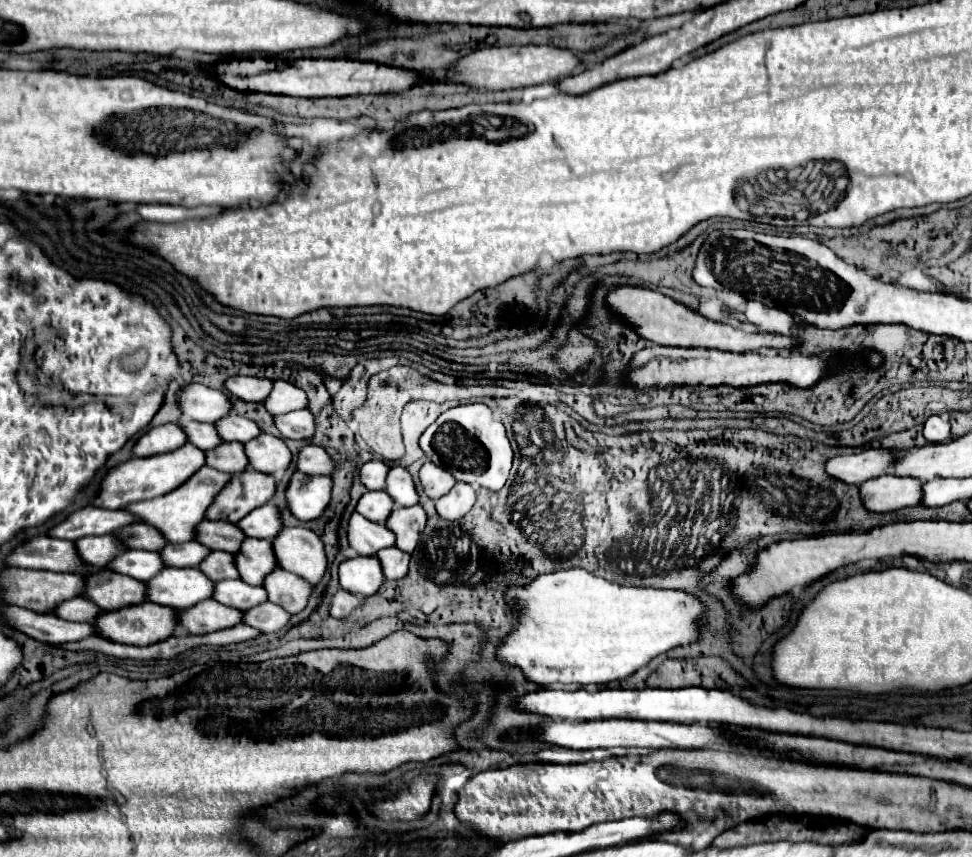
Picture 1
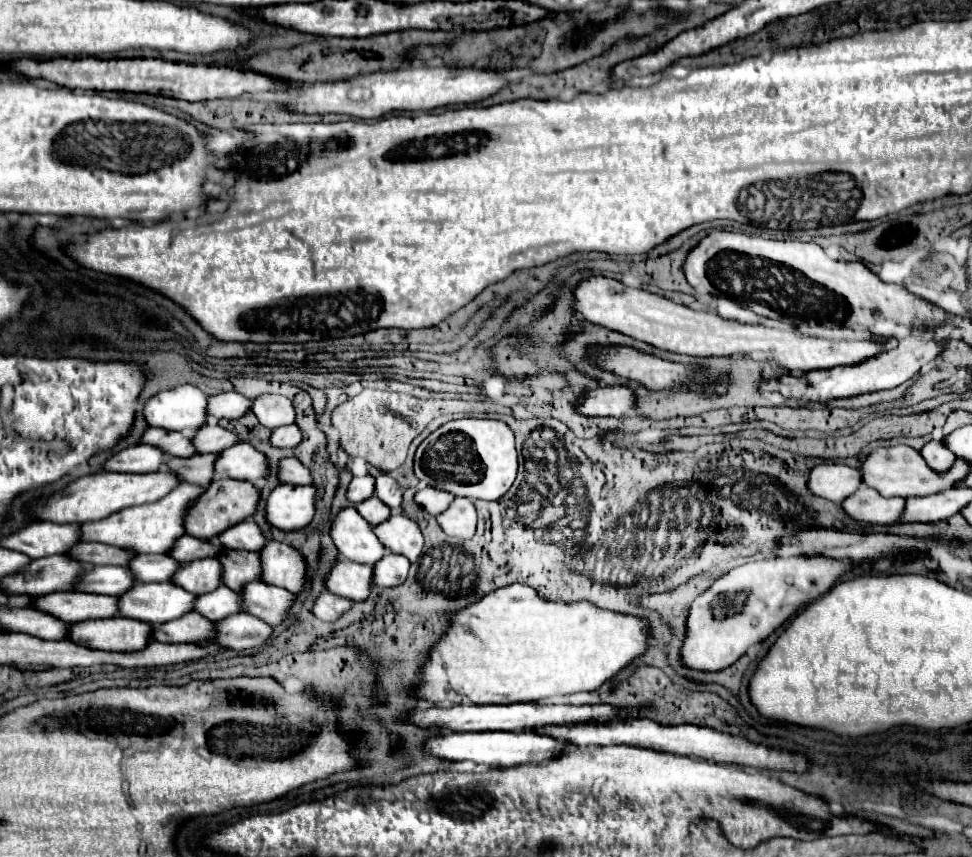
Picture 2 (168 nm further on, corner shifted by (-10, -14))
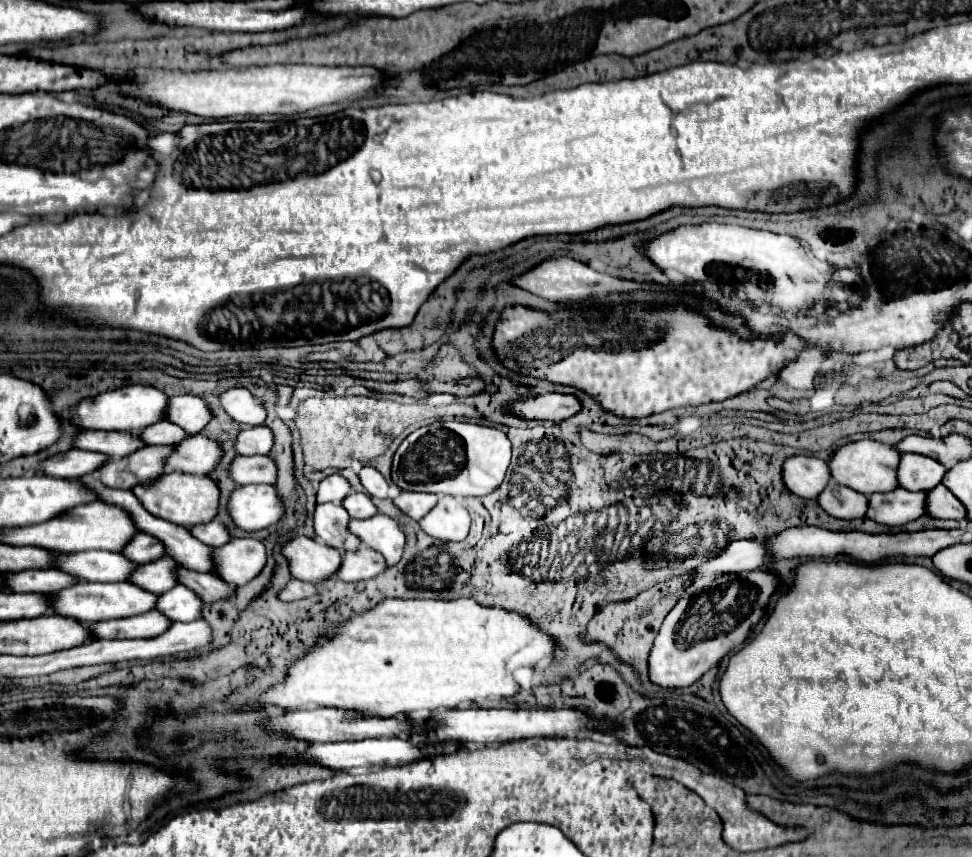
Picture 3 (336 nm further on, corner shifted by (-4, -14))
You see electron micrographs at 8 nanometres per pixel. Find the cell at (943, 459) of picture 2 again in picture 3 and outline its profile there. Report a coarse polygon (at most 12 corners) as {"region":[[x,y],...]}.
{"region":[[905,453],[897,467],[899,487],[929,491],[945,475],[941,463]]}

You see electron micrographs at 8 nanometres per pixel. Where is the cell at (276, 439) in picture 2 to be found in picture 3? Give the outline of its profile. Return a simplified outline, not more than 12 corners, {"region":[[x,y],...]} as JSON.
{"region":[[243,429],[235,437],[237,455],[267,455],[273,433]]}

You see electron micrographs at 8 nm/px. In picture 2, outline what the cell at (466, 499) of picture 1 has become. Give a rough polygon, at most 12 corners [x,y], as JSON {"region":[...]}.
{"region":[[455,497],[447,511],[437,515],[449,537],[471,539],[477,509],[471,499]]}

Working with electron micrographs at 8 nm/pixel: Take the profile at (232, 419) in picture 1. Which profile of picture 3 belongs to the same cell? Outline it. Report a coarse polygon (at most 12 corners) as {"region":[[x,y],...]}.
{"region":[[157,423],[137,431],[149,445],[175,445],[187,433],[173,423]]}

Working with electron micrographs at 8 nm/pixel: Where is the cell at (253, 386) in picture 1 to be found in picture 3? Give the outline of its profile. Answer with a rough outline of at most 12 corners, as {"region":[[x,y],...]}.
{"region":[[193,395],[171,397],[163,419],[189,435],[209,423],[209,409]]}

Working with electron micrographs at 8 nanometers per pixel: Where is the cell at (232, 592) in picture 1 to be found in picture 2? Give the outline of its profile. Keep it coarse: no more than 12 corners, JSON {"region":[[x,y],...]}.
{"region":[[221,585],[197,597],[197,613],[211,621],[245,613],[237,591]]}

